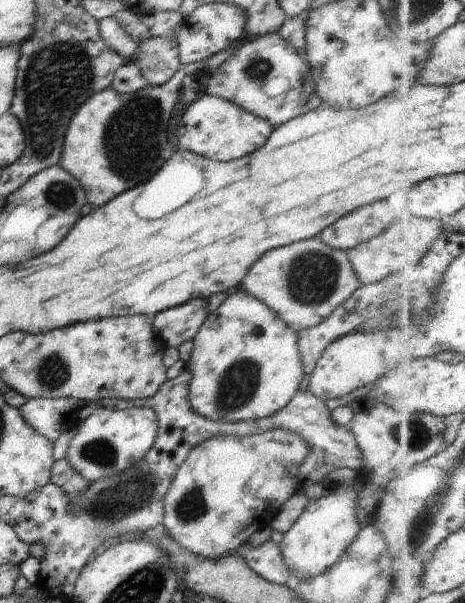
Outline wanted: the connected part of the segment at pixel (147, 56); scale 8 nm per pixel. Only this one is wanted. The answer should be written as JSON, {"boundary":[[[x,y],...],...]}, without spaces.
{"boundary":[[[175,33],[138,43],[131,67],[137,69],[150,85],[161,86],[181,69]]]}

